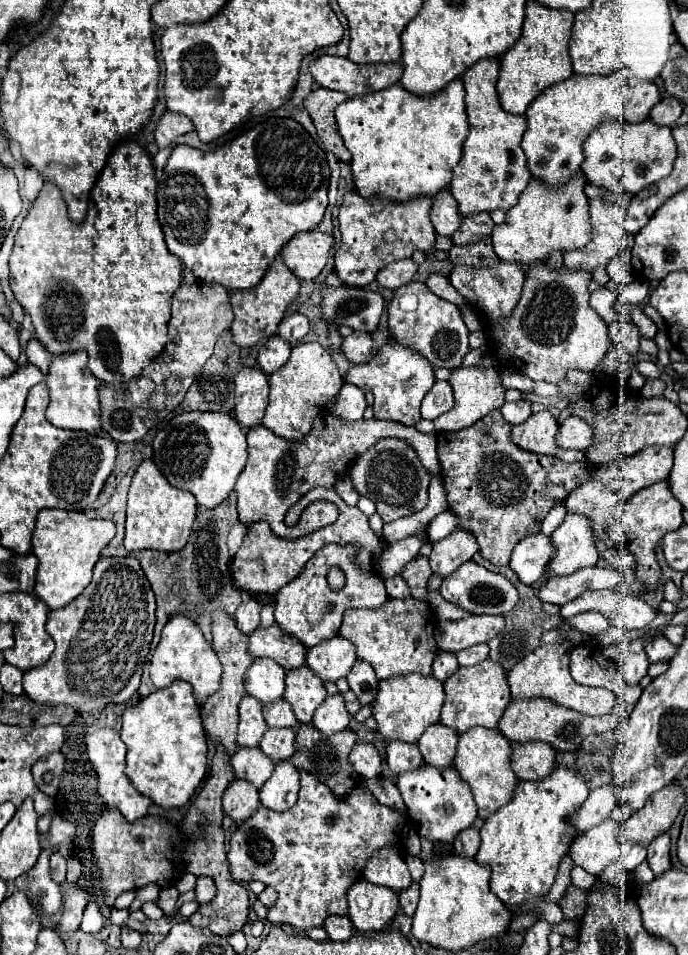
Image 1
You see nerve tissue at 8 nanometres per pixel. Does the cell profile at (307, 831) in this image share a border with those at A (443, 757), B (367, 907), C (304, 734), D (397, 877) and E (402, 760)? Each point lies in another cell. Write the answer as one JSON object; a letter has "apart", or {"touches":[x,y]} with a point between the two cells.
{"A":"apart","B":{"touches":[347,893]},"C":{"touches":[312,775]},"D":{"touches":[372,855]},"E":"apart"}

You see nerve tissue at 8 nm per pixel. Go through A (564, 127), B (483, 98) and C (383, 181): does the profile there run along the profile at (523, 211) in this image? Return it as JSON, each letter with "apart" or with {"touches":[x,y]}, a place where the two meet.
{"A":{"touches":[543,183]},"B":{"touches":[520,195]},"C":"apart"}

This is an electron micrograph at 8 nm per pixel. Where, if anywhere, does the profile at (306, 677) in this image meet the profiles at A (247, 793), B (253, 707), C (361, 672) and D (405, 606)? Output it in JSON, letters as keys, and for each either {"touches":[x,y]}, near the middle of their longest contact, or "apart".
{"A":"apart","B":"apart","C":"apart","D":"apart"}

